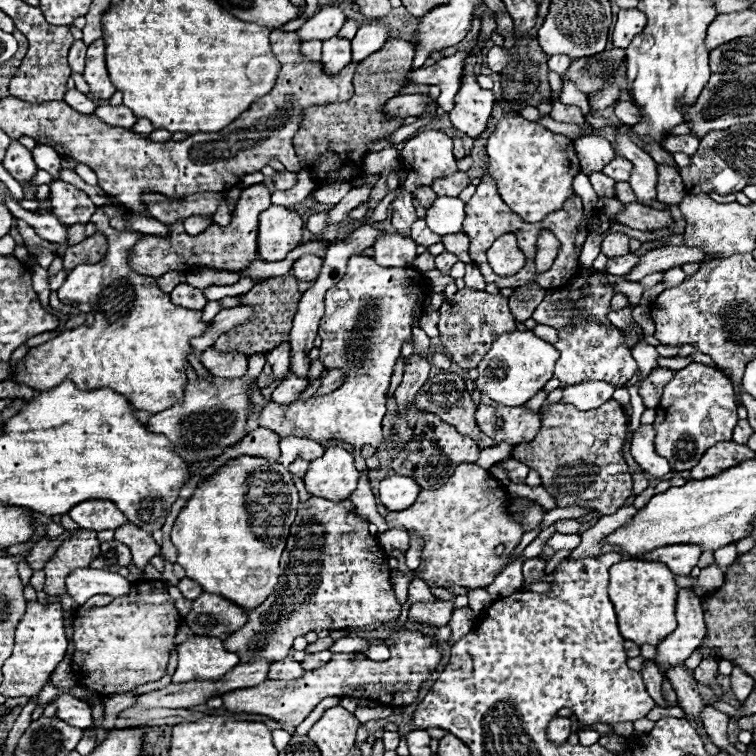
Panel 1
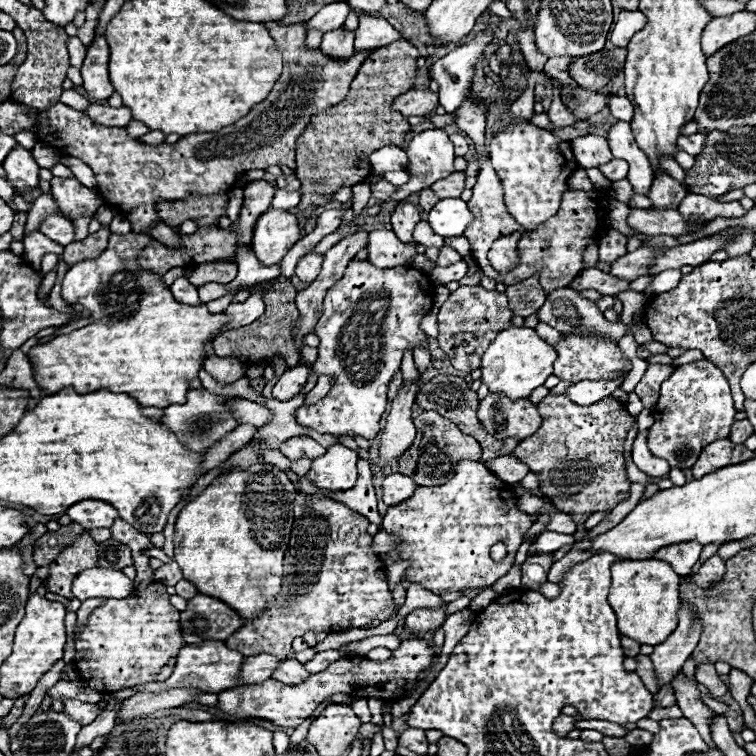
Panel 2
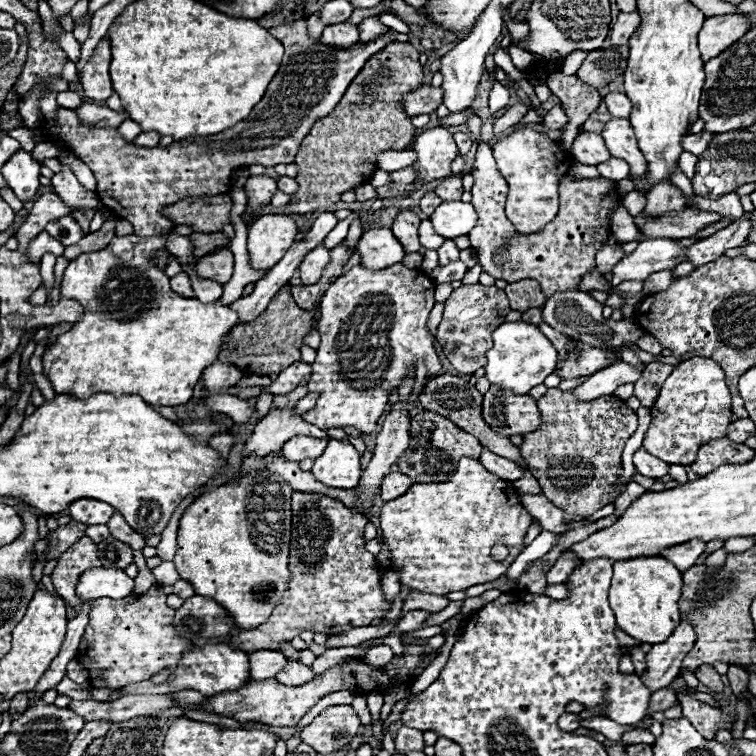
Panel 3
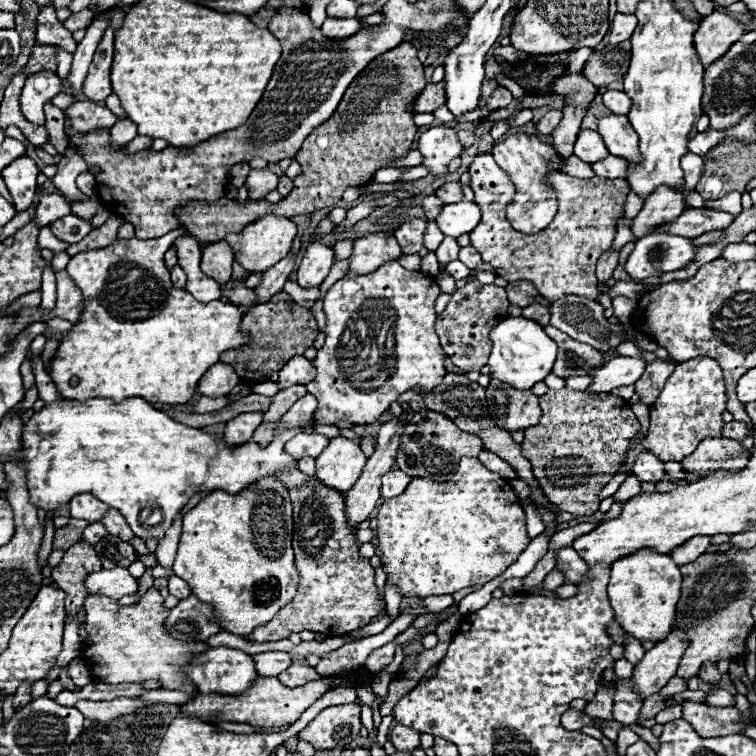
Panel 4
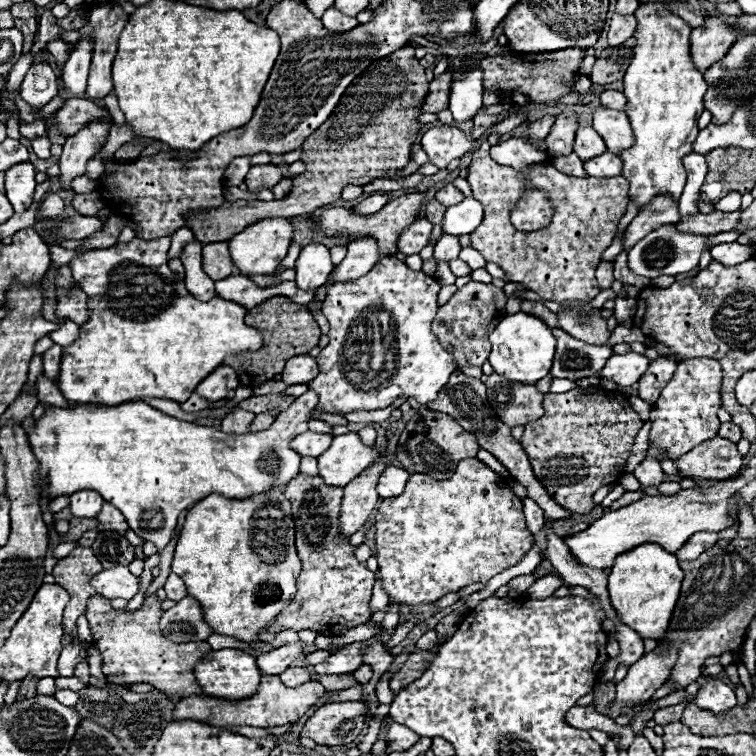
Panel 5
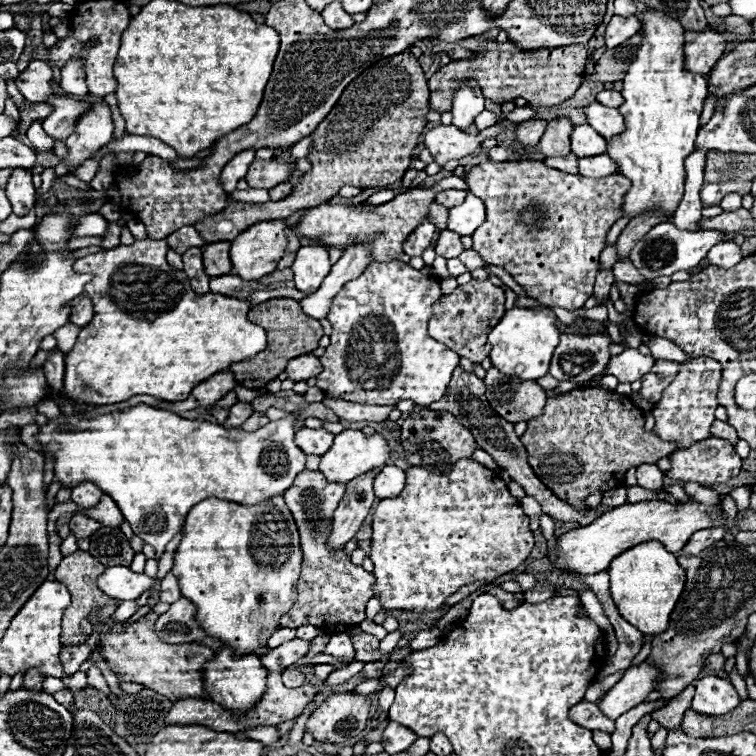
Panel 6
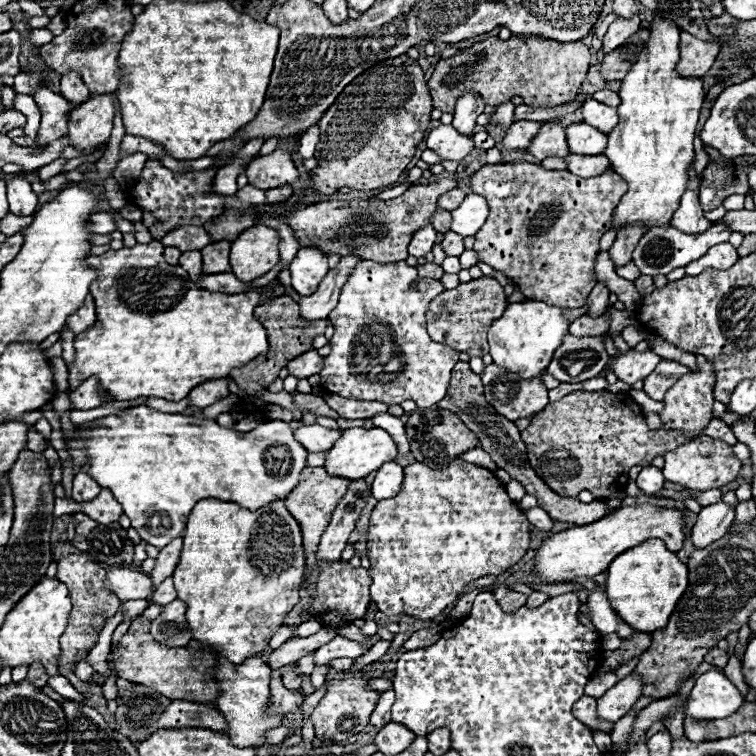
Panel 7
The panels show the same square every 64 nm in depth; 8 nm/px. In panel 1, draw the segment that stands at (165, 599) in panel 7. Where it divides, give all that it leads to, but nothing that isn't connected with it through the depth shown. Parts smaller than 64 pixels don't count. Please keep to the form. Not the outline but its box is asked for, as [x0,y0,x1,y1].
[178,578,202,600]

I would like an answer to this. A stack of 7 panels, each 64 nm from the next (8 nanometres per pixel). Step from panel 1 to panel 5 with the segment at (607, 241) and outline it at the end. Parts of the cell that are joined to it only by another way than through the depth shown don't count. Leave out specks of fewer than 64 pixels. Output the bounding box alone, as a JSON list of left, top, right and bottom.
[596,262,614,290]

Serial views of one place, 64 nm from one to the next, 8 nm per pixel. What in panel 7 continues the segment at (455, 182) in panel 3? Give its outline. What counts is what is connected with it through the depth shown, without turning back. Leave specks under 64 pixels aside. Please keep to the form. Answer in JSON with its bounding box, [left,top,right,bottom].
[438,188,466,210]

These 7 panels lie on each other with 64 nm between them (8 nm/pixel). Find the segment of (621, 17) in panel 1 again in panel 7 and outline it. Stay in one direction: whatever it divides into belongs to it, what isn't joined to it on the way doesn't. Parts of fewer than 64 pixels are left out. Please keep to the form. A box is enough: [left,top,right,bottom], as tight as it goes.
[602,18,640,52]

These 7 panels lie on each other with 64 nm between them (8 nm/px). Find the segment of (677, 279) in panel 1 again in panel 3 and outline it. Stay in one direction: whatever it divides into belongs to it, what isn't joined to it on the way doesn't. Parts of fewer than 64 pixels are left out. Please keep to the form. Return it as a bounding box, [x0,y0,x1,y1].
[643,270,676,295]

